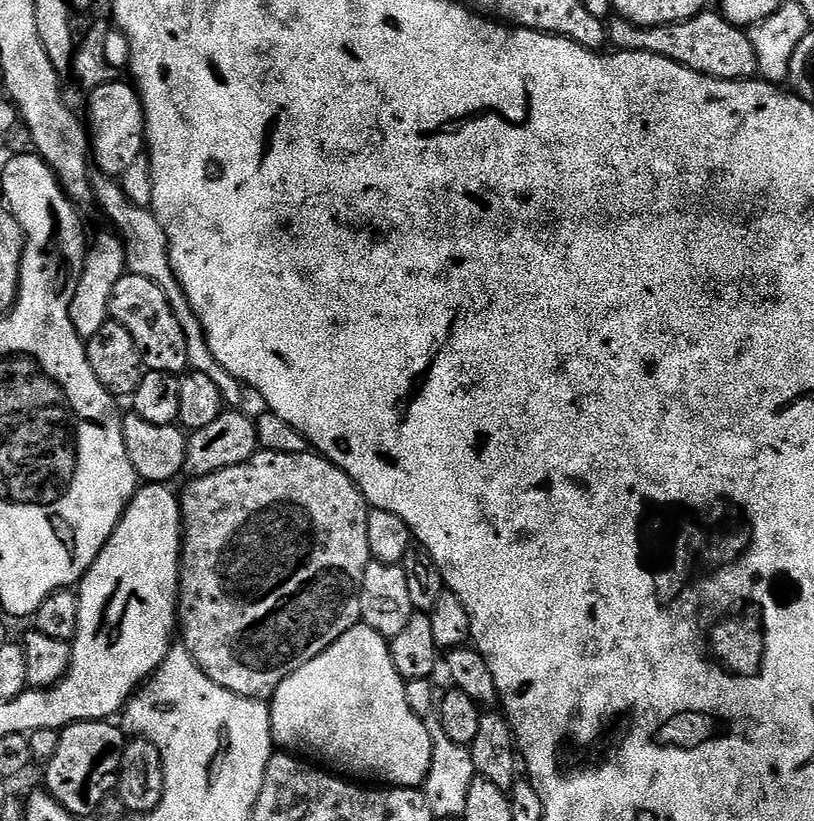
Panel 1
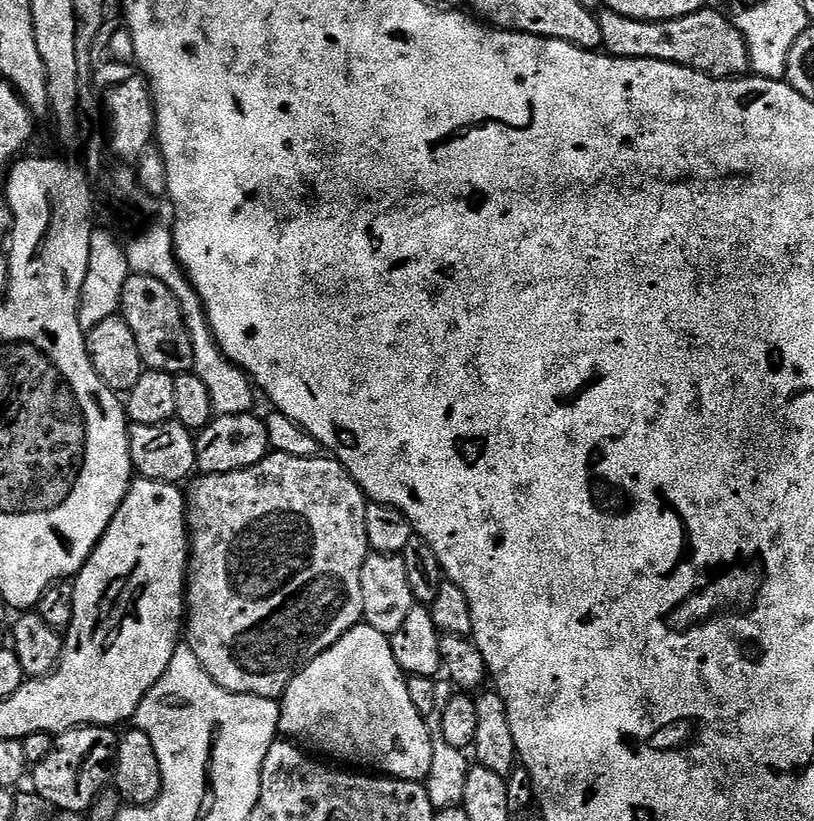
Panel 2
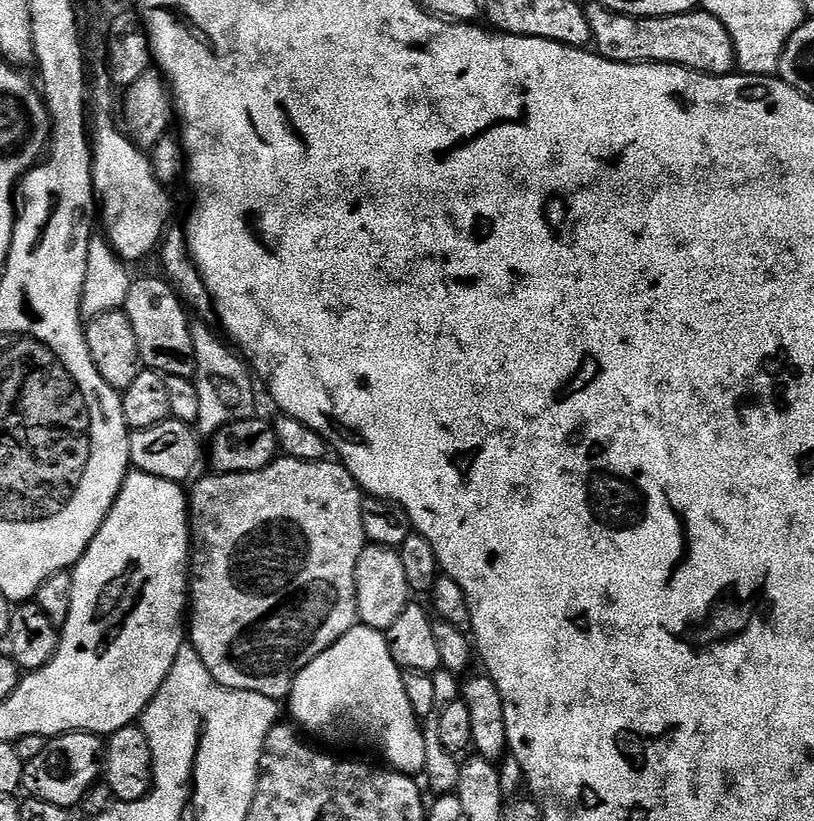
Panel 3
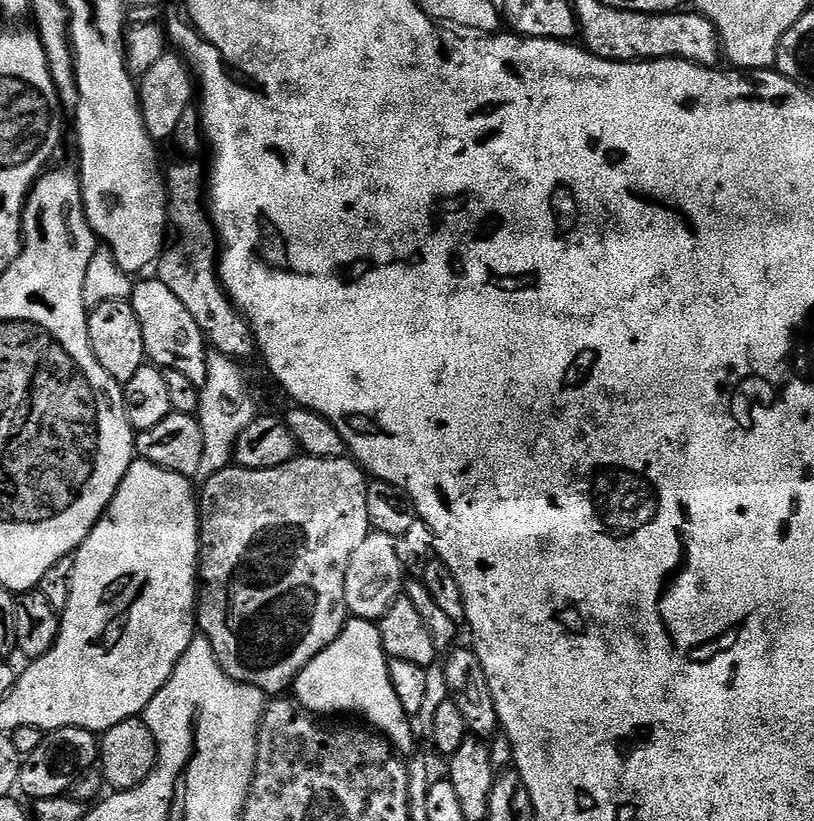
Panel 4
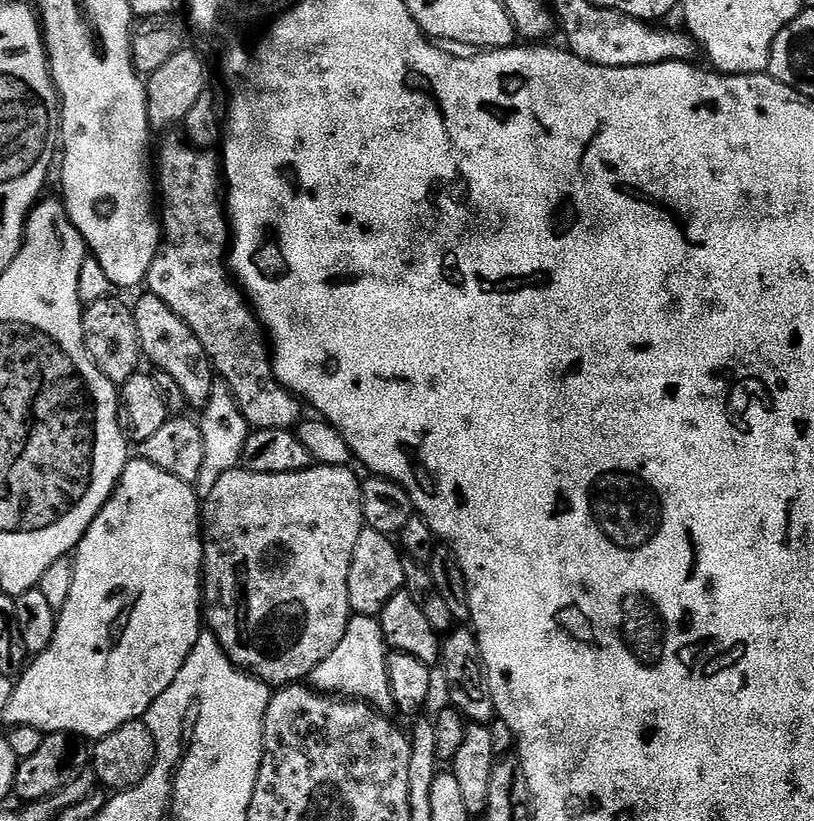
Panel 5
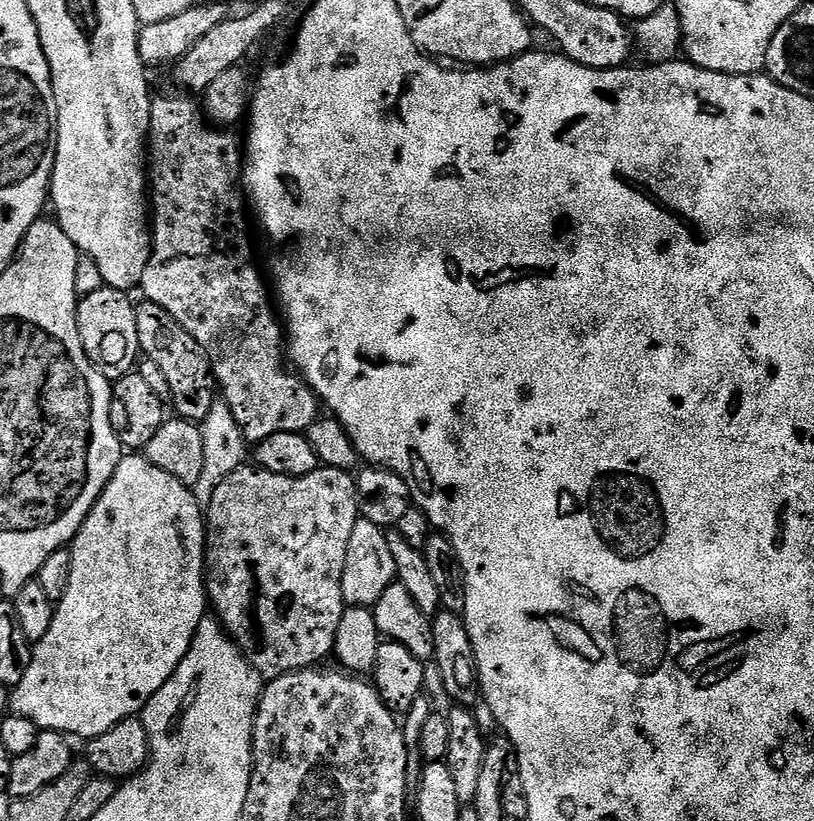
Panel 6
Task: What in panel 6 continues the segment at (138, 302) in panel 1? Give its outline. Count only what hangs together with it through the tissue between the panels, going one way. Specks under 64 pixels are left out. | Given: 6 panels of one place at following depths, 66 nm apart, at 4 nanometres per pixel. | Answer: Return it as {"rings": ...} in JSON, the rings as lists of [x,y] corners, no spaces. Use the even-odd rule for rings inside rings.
{"rings":[[[140,302],[136,304],[138,318],[138,342],[140,351],[145,357],[156,363],[158,371],[164,375],[168,388],[173,392],[172,404],[176,407],[175,415],[182,420],[202,422],[206,414],[218,403],[218,385],[212,374],[212,363],[198,346],[194,338],[190,338],[187,330],[175,320],[162,306]]]}

